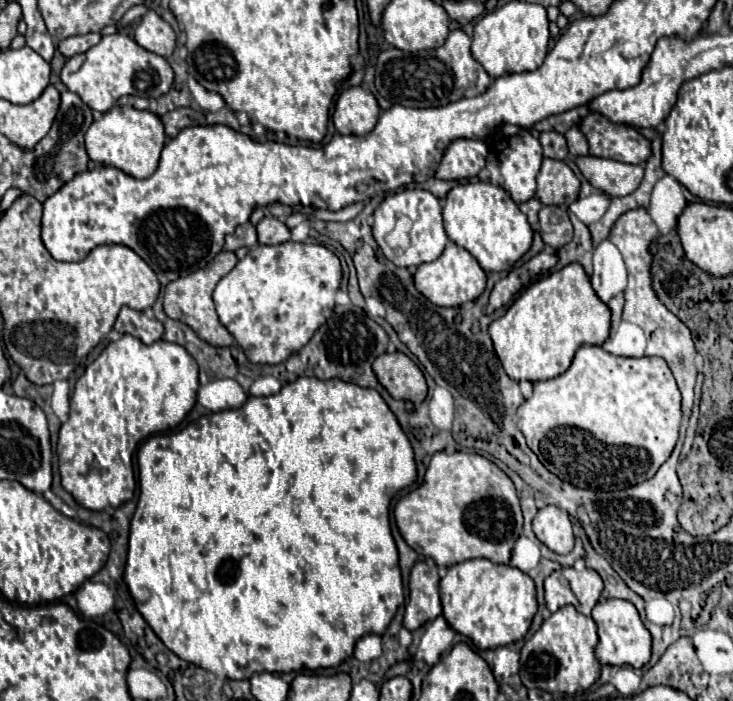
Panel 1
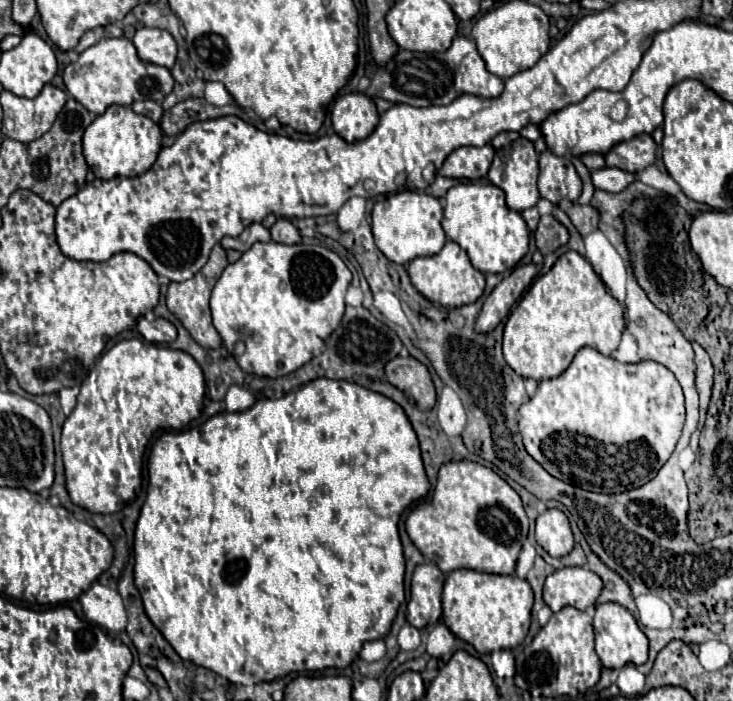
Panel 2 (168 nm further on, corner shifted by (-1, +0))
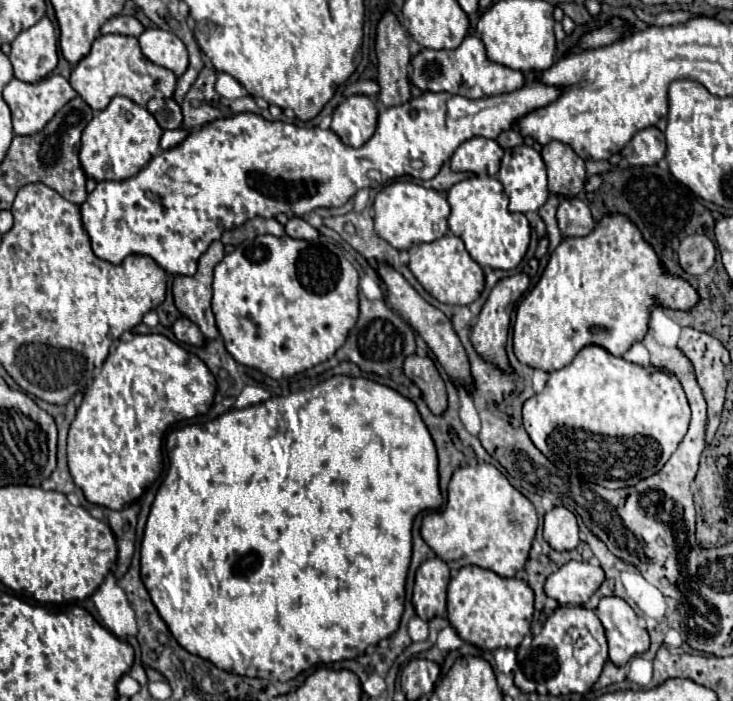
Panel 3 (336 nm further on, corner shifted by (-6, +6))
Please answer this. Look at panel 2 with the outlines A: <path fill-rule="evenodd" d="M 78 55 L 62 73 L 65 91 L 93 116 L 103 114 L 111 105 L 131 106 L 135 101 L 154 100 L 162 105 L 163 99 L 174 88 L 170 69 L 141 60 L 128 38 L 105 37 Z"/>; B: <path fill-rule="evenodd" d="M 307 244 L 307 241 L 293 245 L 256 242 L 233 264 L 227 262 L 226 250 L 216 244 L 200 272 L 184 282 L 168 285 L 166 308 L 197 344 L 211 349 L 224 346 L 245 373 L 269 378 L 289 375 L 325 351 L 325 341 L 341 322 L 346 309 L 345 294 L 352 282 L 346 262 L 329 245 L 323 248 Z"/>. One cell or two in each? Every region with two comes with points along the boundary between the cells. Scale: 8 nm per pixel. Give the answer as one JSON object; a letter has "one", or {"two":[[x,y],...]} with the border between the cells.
{"A":"one","B":{"two":[[229,264],[220,273],[209,296],[212,324],[220,336],[223,345]]}}

